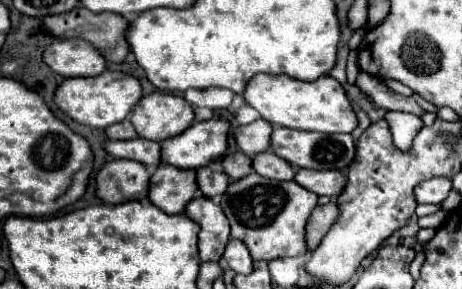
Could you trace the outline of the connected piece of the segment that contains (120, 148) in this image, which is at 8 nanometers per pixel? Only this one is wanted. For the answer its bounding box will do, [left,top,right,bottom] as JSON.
[104,138,160,164]

